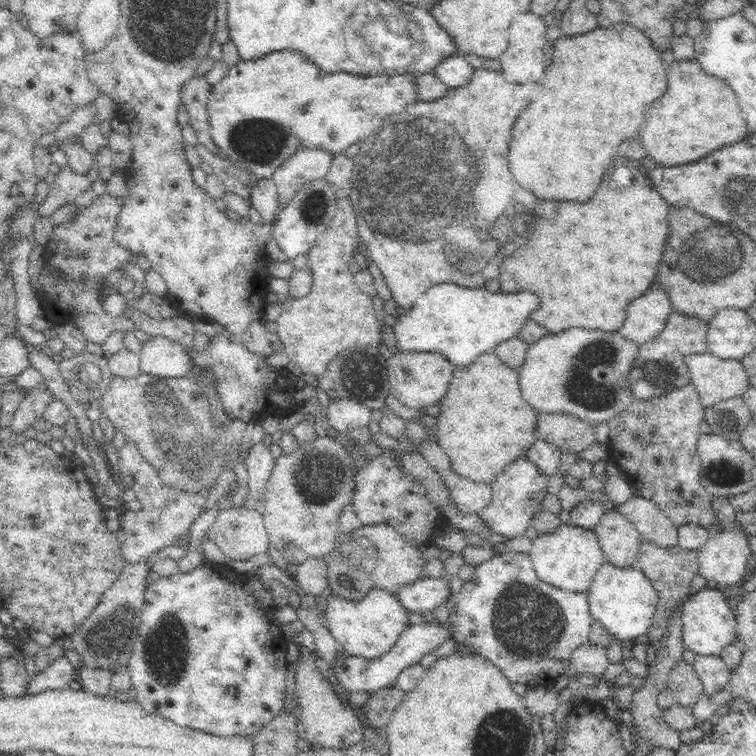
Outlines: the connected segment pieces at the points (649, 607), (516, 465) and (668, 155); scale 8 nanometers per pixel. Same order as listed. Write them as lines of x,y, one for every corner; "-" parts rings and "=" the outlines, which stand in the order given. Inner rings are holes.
606,560
598,569
594,582
588,590
587,598
592,613
592,618
602,622
602,625
608,629
609,633
614,633
622,640
644,640
651,622
657,610
659,601
659,593
652,585
652,582
646,577
646,573
642,571
638,564
615,565
=
527,454
514,458
510,464
500,470
494,482
492,503
485,510
480,510
481,516
488,522
491,528
514,538
518,533
531,525
533,515
545,509
548,495
549,476
536,465
=
695,58
676,59
667,66
670,88
650,104
638,132
640,144
652,162
664,167
695,163
720,147
745,140
748,130
737,97
727,84
704,74

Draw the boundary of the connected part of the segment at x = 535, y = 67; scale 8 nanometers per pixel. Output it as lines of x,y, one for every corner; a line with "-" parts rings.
530,10
514,15
509,35
509,44
503,54
497,56
502,61
504,72
516,76
518,80
540,80
544,71
544,48
550,45
546,39
547,29
543,15

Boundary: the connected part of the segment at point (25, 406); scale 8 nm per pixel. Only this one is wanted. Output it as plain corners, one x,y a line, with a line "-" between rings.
44,381
36,382
32,388
24,388
22,400
10,424
13,432
31,428
35,420
41,418
50,408
54,397
54,391

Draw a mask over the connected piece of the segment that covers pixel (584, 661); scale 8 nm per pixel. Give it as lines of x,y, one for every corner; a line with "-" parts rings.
588,640
583,642
572,653
569,669
566,671
568,676
591,673
600,676
608,665
607,648
598,643

